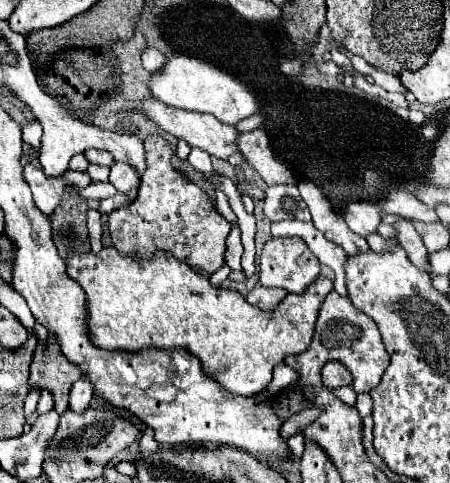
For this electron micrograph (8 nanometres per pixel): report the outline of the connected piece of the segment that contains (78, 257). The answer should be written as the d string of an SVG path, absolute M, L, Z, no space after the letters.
M104 246L98 254L94 254L92 250L88 252L76 252L76 250L70 250L68 256L66 256L66 274L76 280L84 294L86 294L86 306L88 306L88 336L90 336L90 342L98 348L106 348L106 350L140 350L140 348L186 348L190 354L194 354L200 362L202 362L202 370L206 374L210 374L216 382L220 382L220 386L224 390L230 390L234 394L242 394L242 396L254 396L258 392L262 392L270 380L272 380L272 368L276 364L282 362L282 358L286 358L288 354L294 354L294 352L304 352L310 344L310 338L314 334L314 324L316 324L316 318L318 318L318 310L320 310L320 304L322 300L326 298L328 292L332 292L332 280L330 278L316 278L302 294L288 294L276 310L272 312L262 312L260 308L256 306L250 306L236 290L228 290L228 288L214 288L206 276L194 272L186 262L174 258L170 252L156 252L152 258L136 258L132 254L120 254L114 246Z

